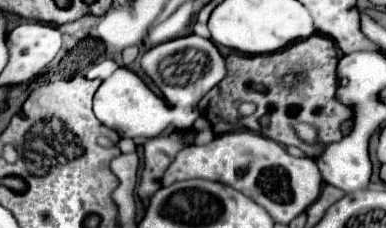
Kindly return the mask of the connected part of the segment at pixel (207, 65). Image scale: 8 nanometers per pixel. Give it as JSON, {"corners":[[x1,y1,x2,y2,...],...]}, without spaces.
{"corners":[[196,34,174,38,150,48,142,56,140,64,144,72,154,80,154,84,162,90,164,98,172,106,186,108,186,110,194,110,198,100,226,76,224,58,218,52,218,48,210,40,200,38]]}

